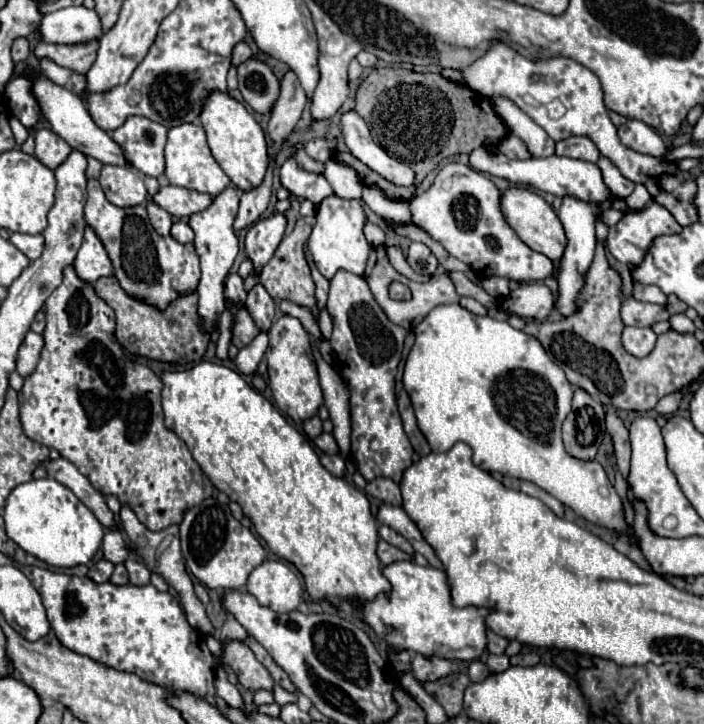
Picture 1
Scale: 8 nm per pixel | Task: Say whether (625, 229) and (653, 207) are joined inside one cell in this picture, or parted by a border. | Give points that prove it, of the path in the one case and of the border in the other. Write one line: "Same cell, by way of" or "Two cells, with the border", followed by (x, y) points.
Same cell, by way of (634, 226)

